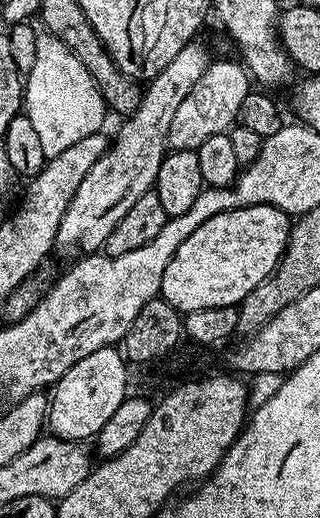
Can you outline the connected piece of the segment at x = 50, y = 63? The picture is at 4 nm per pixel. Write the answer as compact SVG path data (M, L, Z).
M46 30L37 31L37 58L33 70L25 76L25 114L37 130L37 139L50 158L69 150L73 142L89 138L89 134L100 131L103 125L105 105L99 87L93 82L89 70L61 42Z

